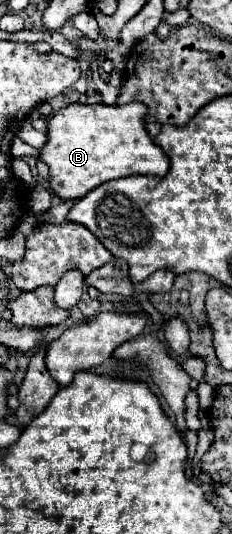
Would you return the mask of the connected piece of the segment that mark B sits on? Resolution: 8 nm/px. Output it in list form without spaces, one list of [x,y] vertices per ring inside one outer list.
[[[67,105],[47,121],[47,143],[39,159],[49,165],[49,187],[63,201],[81,199],[109,179],[129,175],[165,175],[169,159],[145,131],[145,105]]]

